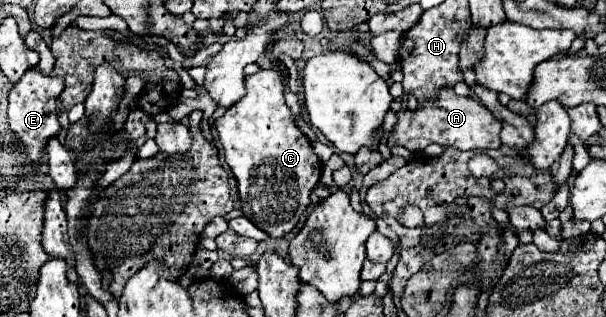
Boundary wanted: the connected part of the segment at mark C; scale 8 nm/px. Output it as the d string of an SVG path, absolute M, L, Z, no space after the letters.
M271 68L259 70L257 74L247 76L245 84L247 84L247 94L239 102L235 102L231 108L227 108L227 112L221 118L215 120L215 128L219 132L219 142L223 144L225 162L229 164L231 172L237 178L243 214L263 232L279 238L295 228L301 214L311 204L309 194L321 180L323 164L313 152L313 146L309 144L307 136L303 136L295 120L291 118L291 110L285 106L281 74Z

